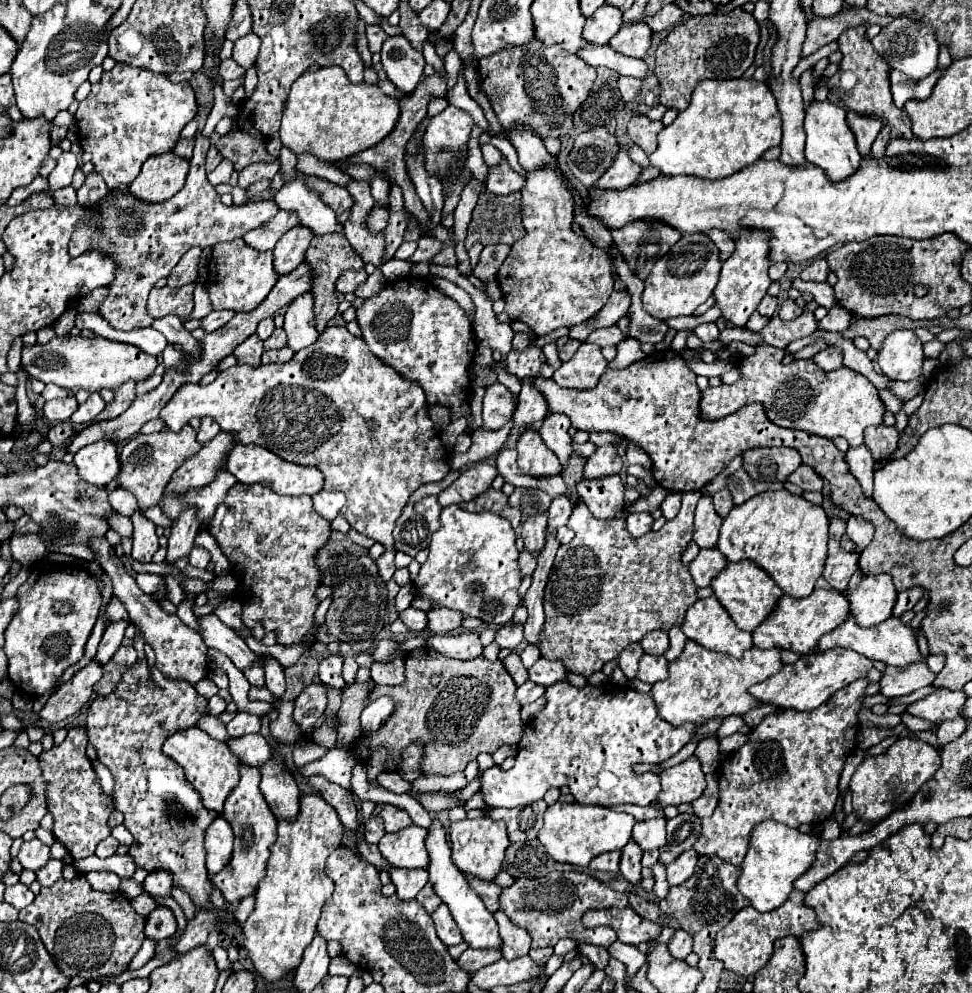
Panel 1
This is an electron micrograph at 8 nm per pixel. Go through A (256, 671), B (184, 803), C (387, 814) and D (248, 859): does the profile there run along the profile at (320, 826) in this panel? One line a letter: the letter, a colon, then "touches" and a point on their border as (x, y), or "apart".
A: apart
B: apart
C: apart
D: touches (268, 858)

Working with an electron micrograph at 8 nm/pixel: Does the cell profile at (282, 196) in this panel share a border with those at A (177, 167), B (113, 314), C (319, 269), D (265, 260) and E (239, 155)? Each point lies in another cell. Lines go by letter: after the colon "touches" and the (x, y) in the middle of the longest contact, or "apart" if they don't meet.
A: apart
B: touches (276, 204)
C: touches (330, 232)
D: apart
E: apart

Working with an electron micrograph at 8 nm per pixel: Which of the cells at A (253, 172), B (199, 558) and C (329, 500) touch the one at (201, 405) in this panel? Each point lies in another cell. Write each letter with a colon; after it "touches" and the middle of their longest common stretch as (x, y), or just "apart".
A: apart
B: apart
C: touches (338, 491)

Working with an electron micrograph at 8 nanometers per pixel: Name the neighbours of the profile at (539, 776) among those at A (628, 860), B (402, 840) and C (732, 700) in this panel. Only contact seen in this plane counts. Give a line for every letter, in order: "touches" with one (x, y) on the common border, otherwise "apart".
A: apart
B: apart
C: touches (667, 720)

